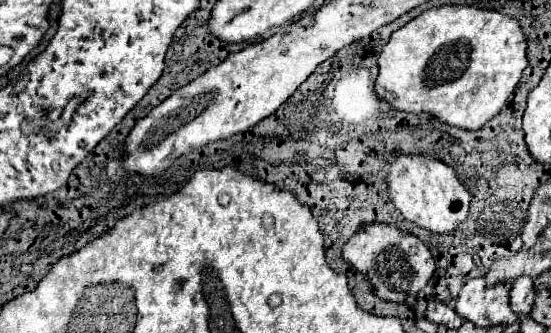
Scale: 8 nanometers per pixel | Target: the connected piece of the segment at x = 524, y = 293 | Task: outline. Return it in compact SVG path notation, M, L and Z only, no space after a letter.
M521 276L517 278L517 282L511 288L511 306L513 312L517 316L529 316L531 314L531 306L535 300L535 292L533 292L533 280L529 276Z

